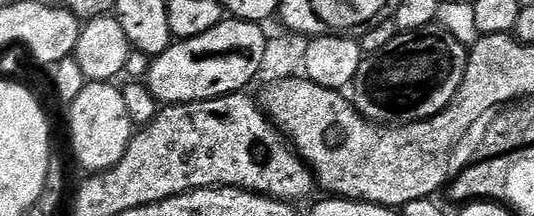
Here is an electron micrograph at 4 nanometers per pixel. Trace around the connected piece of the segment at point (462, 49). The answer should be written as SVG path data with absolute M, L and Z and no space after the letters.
M440 27L418 29L412 33L396 32L395 38L379 50L366 62L361 73L361 82L375 96L375 101L381 108L369 113L370 120L384 125L408 125L410 121L428 121L433 115L449 107L451 100L461 87L461 79L467 66L468 46L462 45L449 31Z

